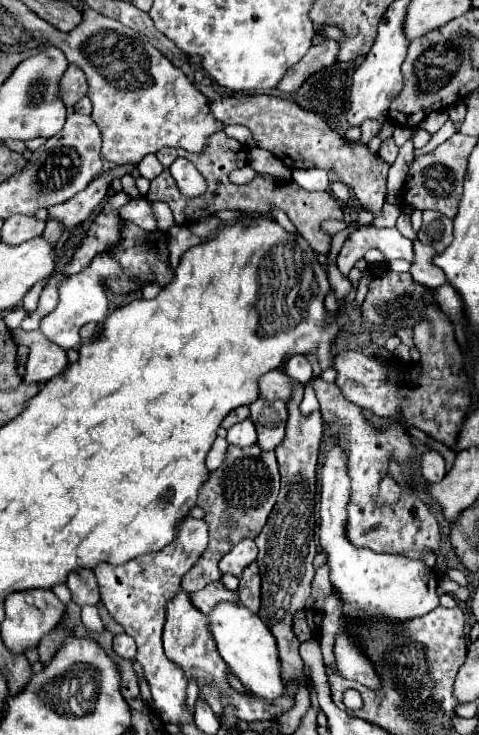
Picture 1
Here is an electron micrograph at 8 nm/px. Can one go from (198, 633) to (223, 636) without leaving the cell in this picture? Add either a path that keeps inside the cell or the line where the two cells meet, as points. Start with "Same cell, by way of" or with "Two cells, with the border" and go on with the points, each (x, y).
Two cells, with the border (207, 615), (207, 624), (212, 639), (216, 644), (220, 657), (229, 667), (229, 672)

